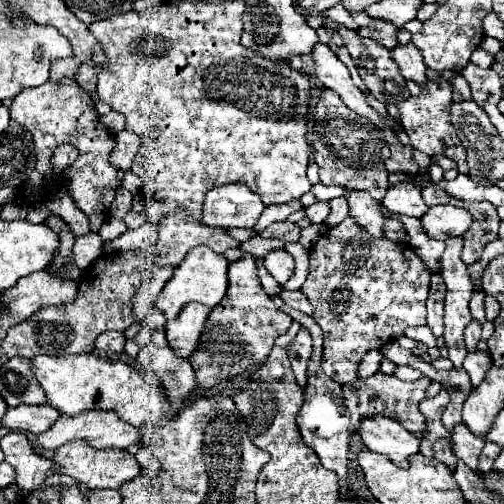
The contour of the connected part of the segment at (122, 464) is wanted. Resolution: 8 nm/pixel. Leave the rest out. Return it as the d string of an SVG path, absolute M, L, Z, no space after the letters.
M72 440L60 448L56 448L52 458L60 470L60 474L68 474L78 482L84 482L88 488L120 488L120 484L132 480L140 472L138 460L126 450L96 450L90 448L82 440Z

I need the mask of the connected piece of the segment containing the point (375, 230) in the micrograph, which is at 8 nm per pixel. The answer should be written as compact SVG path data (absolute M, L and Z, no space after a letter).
M346 192L344 194L348 200L348 216L352 216L352 220L356 220L356 224L360 224L362 228L366 228L372 236L384 236L382 232L382 224L384 224L384 214L378 208L378 202L368 194L368 192Z

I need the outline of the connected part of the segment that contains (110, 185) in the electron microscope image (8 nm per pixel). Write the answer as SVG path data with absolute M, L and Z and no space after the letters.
M66 78L60 84L54 84L48 80L42 86L24 88L14 98L10 106L10 116L18 124L22 124L26 130L30 130L34 136L38 162L28 182L40 186L48 194L52 194L56 188L52 184L52 162L50 162L54 148L62 142L70 142L80 150L80 156L76 158L76 162L64 170L64 174L70 178L68 194L72 194L76 206L82 212L86 212L90 220L90 228L98 232L110 214L110 204L116 196L116 190L120 188L120 180L116 178L116 168L112 168L110 164L110 152L116 144L114 136L98 124L98 114L96 114L96 106L92 98L76 84L76 80Z

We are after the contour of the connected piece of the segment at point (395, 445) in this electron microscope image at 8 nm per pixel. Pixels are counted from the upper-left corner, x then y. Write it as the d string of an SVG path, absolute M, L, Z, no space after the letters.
M370 416L370 418L364 418L360 422L358 434L360 434L360 438L362 438L362 442L366 444L368 450L372 450L376 454L388 456L398 468L408 468L410 456L420 452L420 436L416 436L414 432L408 432L400 422L396 422L396 420L388 418L388 416Z

